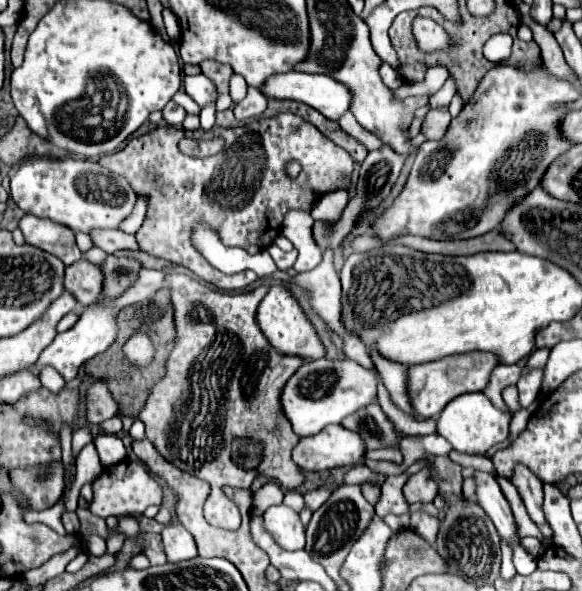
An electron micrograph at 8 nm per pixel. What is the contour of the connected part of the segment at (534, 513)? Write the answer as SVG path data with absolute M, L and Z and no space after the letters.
M516 464L514 466L514 472L512 472L512 482L514 482L514 486L518 488L518 492L520 492L522 500L524 500L524 506L528 510L528 516L536 524L540 524L540 532L546 538L552 538L552 532L544 524L544 512L542 512L544 492L542 492L542 482L538 480L538 476L534 476L534 472L528 466Z

